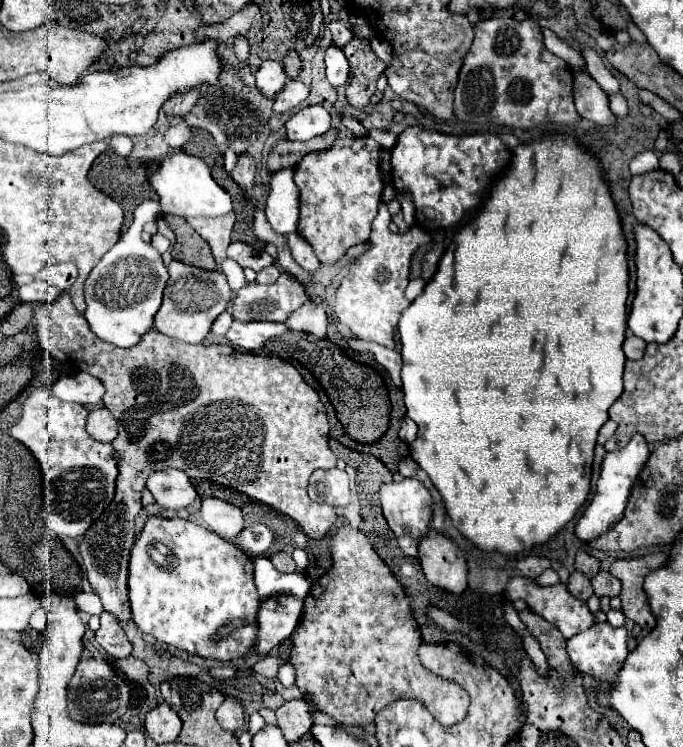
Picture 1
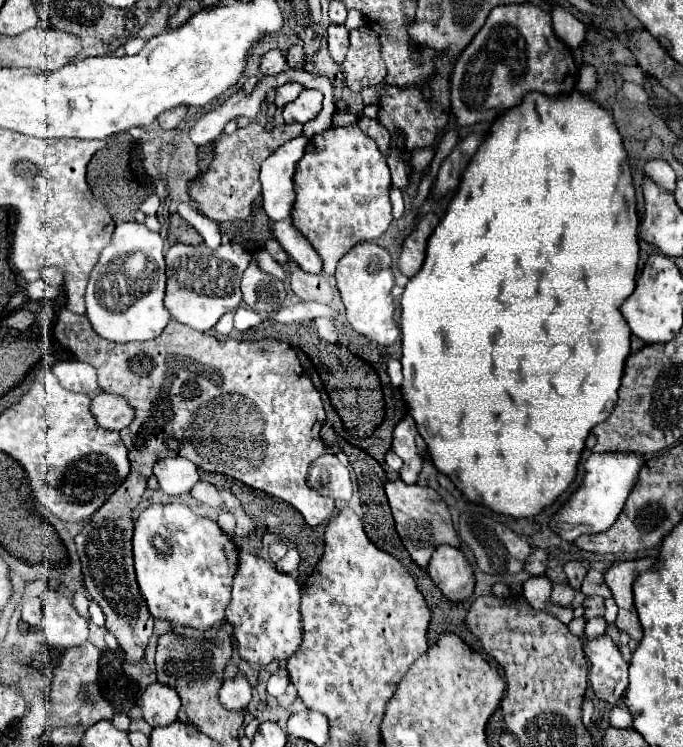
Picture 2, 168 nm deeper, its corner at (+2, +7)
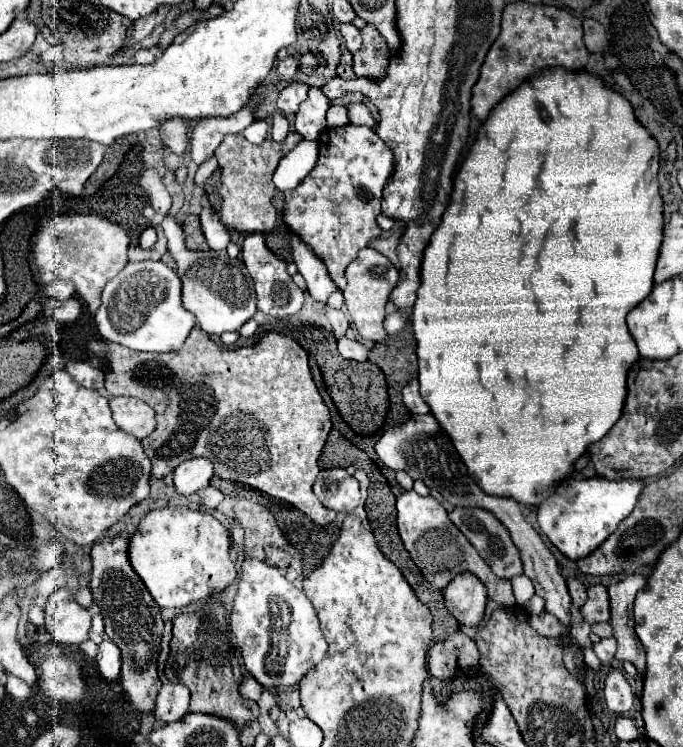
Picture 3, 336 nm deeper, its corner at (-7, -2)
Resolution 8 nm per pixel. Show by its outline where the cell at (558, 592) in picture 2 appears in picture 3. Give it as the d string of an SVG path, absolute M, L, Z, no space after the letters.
M540 613L530 617L530 627L540 633L542 637L558 637L564 629L560 625L560 621L556 617L552 617L550 613Z

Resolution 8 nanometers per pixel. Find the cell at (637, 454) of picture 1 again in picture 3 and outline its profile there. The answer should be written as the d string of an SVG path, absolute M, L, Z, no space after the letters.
M602 477L586 481L568 479L554 495L538 505L538 525L562 555L578 561L588 557L616 531L618 523L634 509L642 487L642 481L606 481Z

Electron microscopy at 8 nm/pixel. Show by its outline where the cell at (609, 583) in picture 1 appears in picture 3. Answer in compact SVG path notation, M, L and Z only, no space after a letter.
M592 585L588 589L588 601L582 605L580 613L588 625L610 619L610 597L604 585Z

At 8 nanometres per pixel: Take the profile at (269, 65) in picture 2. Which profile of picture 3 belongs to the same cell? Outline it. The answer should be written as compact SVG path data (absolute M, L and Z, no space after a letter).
M286 55L284 59L278 61L276 65L276 75L282 79L282 81L292 81L294 75L298 71L298 59L294 59L292 55Z

